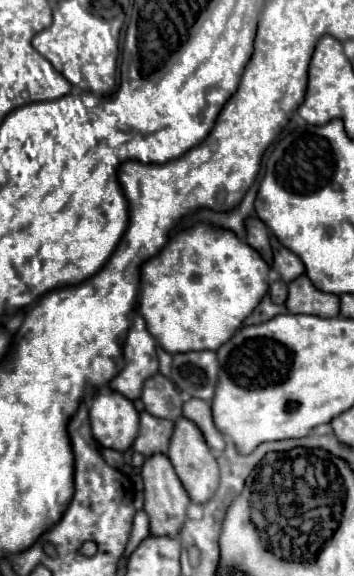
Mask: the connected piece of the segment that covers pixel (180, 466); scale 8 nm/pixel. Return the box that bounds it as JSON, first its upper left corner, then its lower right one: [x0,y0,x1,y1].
[168,418,218,504]

